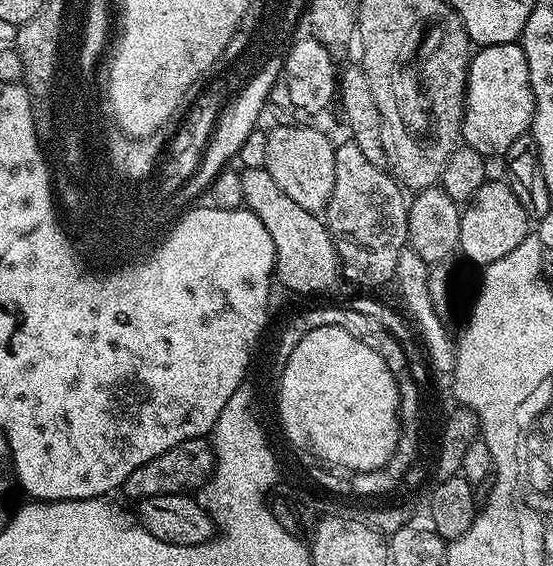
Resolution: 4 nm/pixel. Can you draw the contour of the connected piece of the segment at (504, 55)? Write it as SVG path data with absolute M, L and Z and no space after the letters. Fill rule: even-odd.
M518 41L485 46L474 51L471 66L467 69L467 104L463 111L462 141L484 156L488 154L506 155L513 140L532 129L535 121L535 97L529 80L529 64Z

